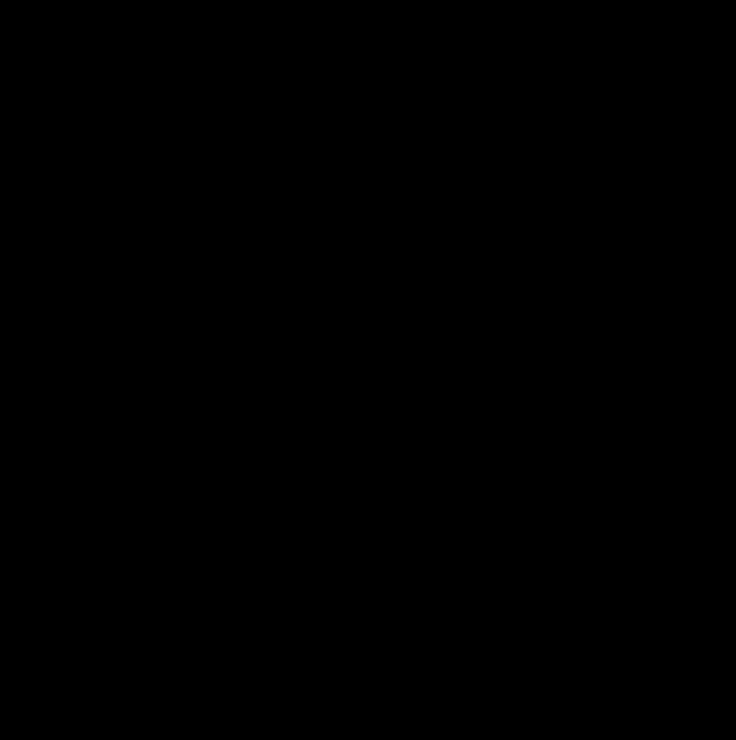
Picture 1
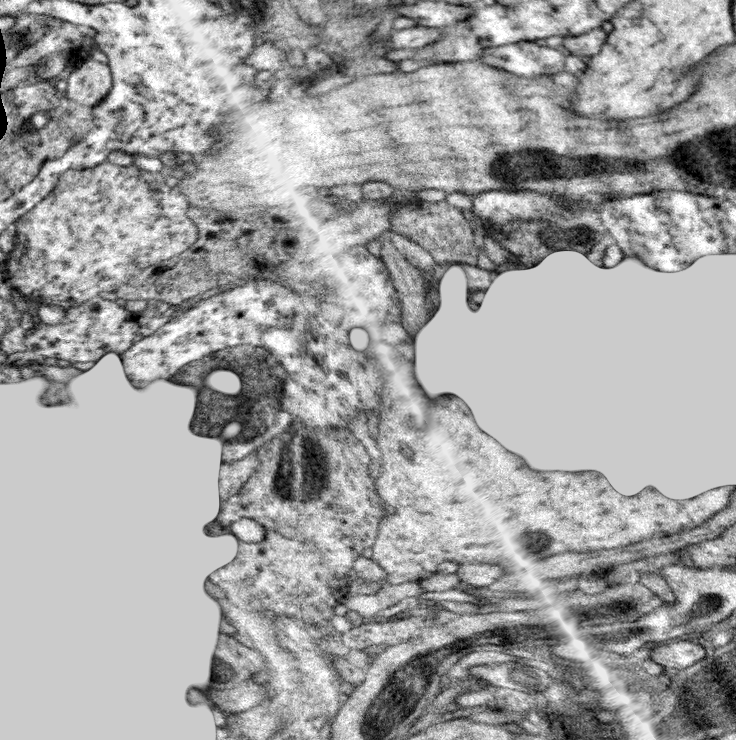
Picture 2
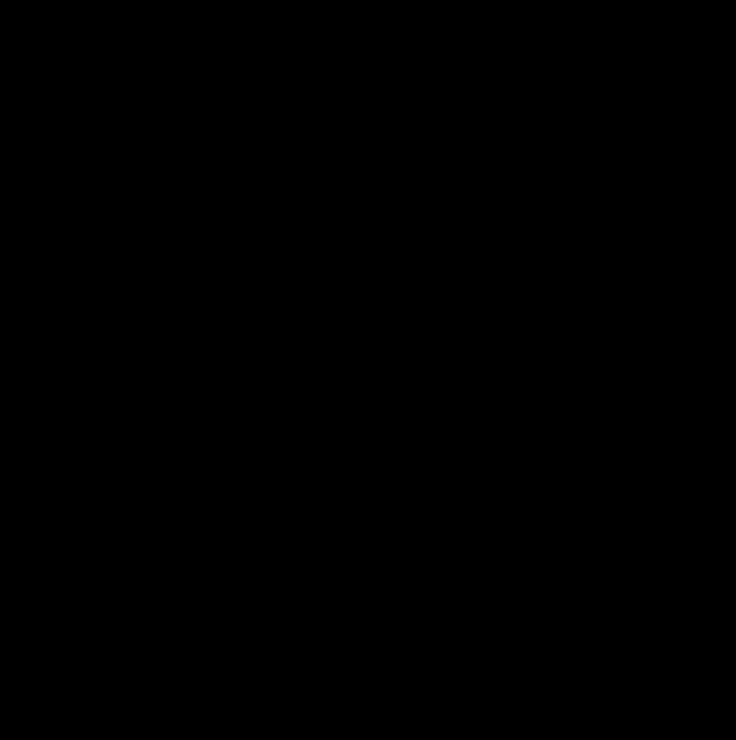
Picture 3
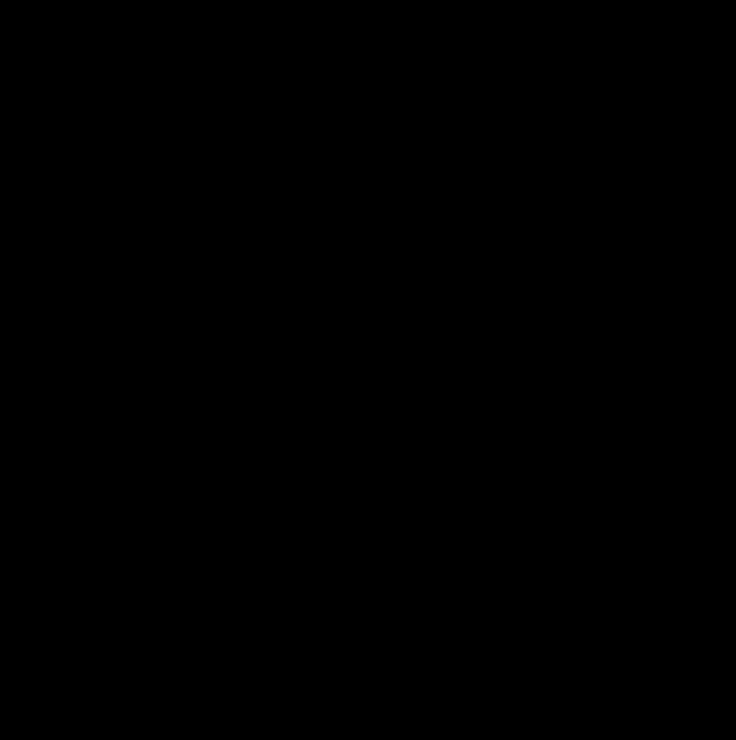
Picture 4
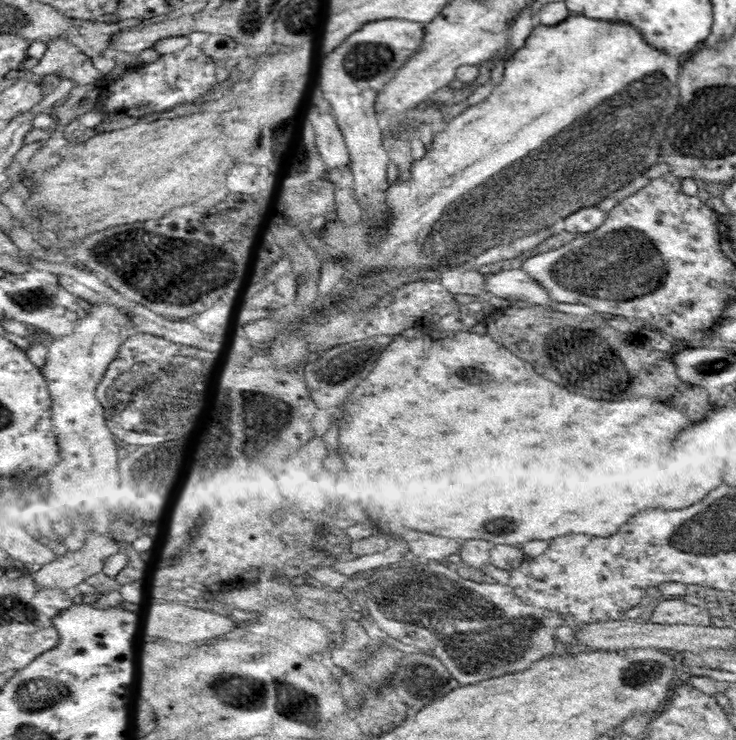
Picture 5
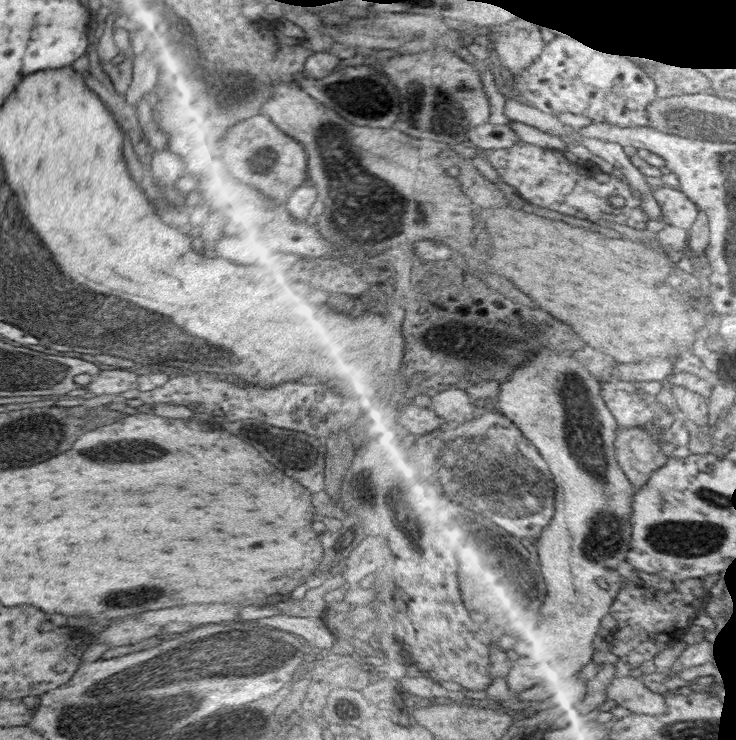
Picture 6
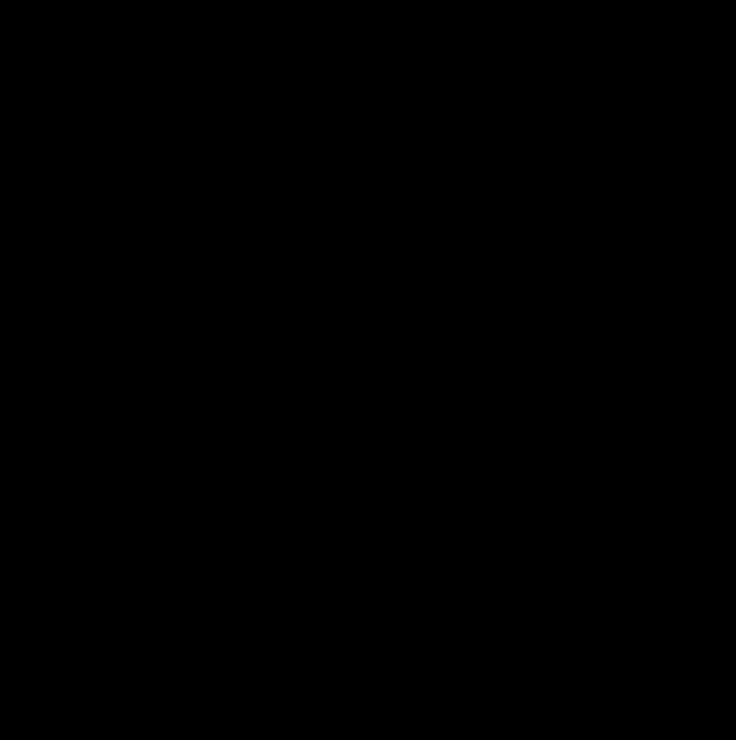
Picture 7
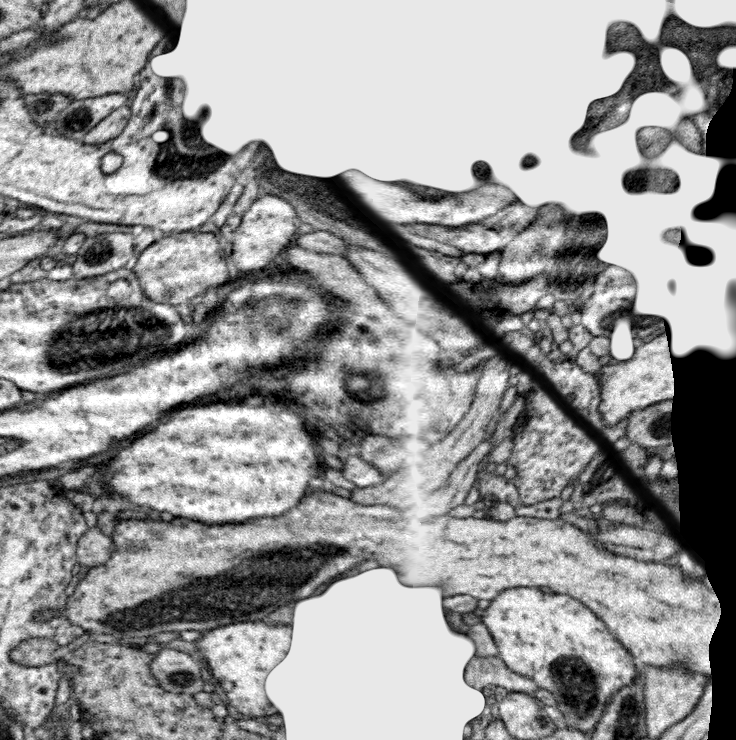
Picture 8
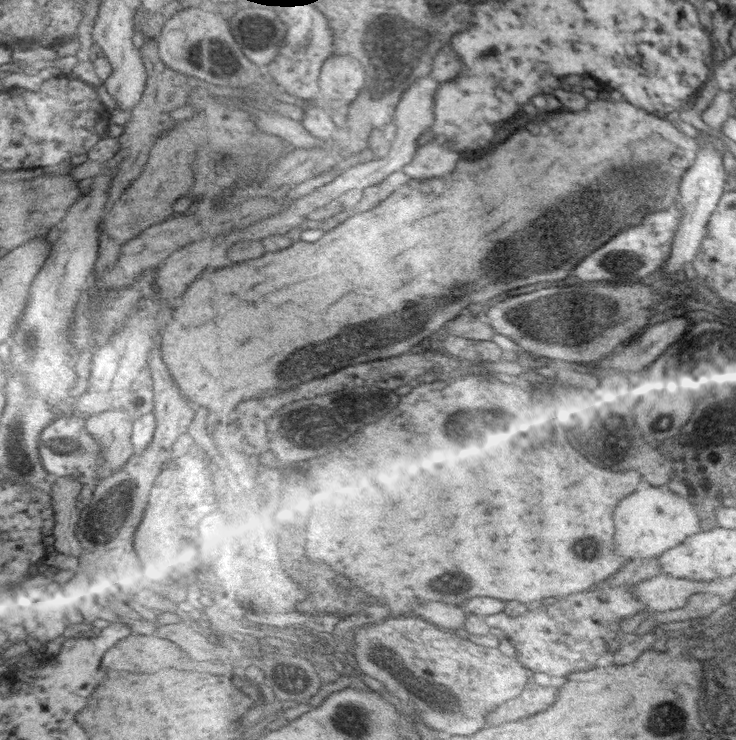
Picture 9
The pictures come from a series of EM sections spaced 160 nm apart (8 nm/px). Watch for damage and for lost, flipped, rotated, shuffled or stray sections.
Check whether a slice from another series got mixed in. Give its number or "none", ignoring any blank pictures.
8

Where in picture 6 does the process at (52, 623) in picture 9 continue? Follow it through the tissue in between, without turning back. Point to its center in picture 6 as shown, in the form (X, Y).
(551, 401)

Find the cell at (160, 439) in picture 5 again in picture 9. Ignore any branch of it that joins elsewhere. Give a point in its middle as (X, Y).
(67, 450)

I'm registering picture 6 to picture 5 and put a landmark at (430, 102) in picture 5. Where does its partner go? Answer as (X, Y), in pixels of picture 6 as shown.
(192, 191)

